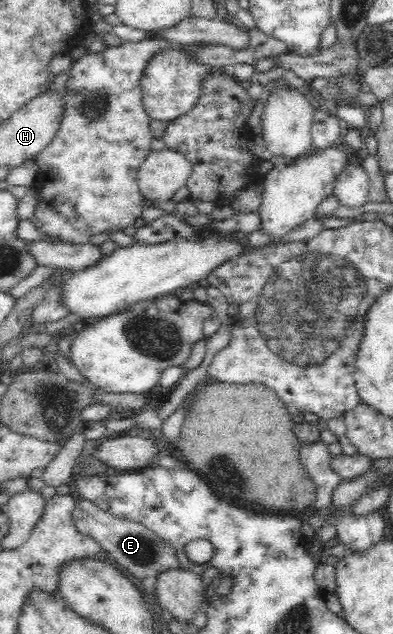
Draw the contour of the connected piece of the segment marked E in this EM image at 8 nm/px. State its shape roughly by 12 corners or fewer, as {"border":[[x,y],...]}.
{"border":[[82,498],[73,519],[147,594],[179,568],[176,549],[139,522]]}

